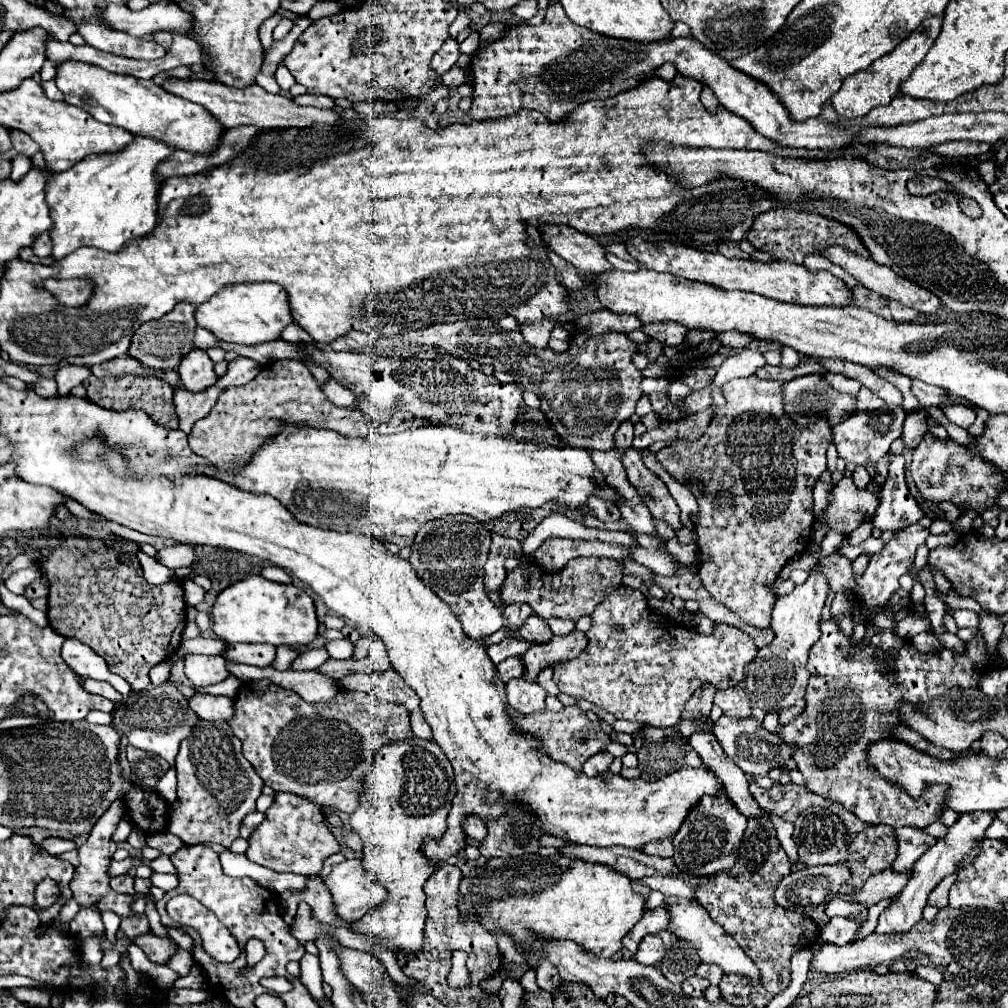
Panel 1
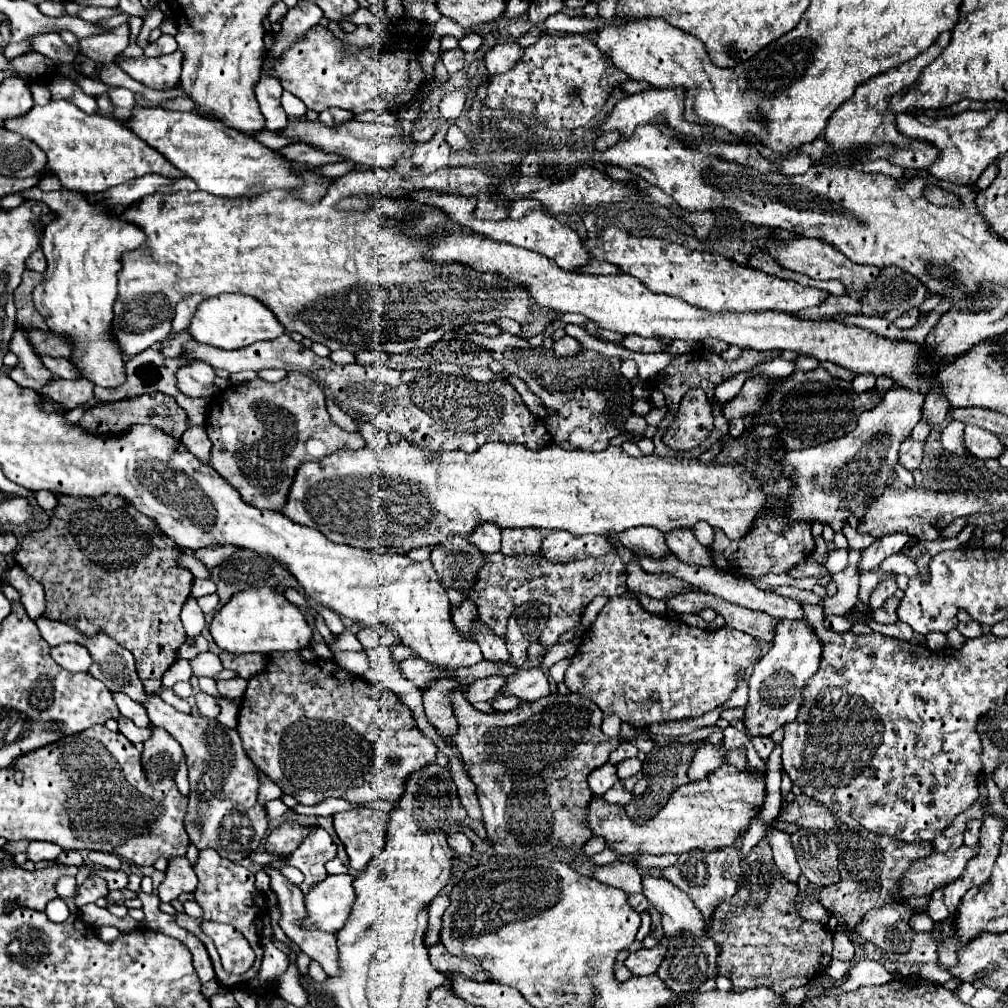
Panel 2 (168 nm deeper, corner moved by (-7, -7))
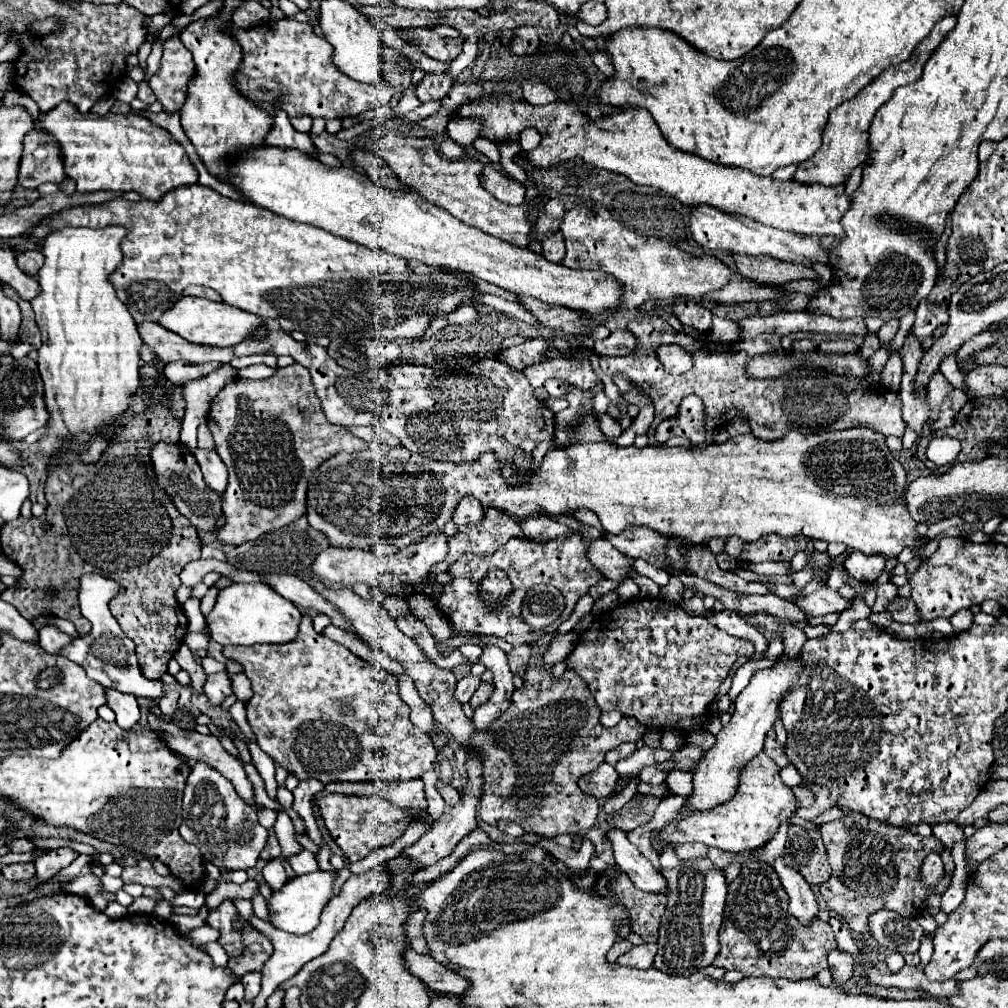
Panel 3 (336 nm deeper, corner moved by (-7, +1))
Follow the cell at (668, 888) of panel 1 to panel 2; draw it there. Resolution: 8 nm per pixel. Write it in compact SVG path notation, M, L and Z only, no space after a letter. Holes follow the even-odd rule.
M613 862L607 866L595 866L593 878L601 880L603 884L611 884L621 888L627 894L641 892L641 874L635 870L637 866L633 862Z

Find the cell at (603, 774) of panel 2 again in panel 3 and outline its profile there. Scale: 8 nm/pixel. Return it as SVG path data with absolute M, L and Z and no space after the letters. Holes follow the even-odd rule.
M605 762L605 764L601 764L595 772L583 776L583 778L579 780L579 788L581 788L583 792L587 792L587 794L603 800L603 798L607 798L607 796L613 794L613 788L615 788L617 778L619 778L617 770L615 770L611 764Z

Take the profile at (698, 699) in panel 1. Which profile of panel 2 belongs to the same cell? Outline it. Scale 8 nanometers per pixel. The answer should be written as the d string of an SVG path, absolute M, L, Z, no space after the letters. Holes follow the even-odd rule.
M667 744L667 746L655 746L645 762L643 762L643 776L647 780L647 790L645 794L633 798L625 810L627 810L627 816L631 816L631 820L635 820L637 824L645 824L649 818L653 818L659 808L663 808L663 804L669 800L669 796L683 784L687 784L687 768L691 766L691 760L695 756L695 744L677 744L677 748L673 748L673 744Z

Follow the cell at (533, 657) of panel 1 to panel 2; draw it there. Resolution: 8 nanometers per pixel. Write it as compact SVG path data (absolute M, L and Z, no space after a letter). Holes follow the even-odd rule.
M519 668L507 678L497 696L515 696L519 700L533 702L549 694L549 682L541 668Z

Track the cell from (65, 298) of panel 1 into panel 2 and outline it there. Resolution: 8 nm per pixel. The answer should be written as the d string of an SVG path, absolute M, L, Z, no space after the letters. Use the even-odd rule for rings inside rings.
M38 186L20 193L25 200L45 202L57 218L45 228L41 250L47 258L43 282L33 290L33 304L45 318L51 332L65 334L71 342L71 364L85 378L101 388L117 388L125 382L125 360L111 332L113 302L117 298L117 274L121 256L145 242L141 228L125 224L105 206L89 204L83 194L71 190L43 192Z

